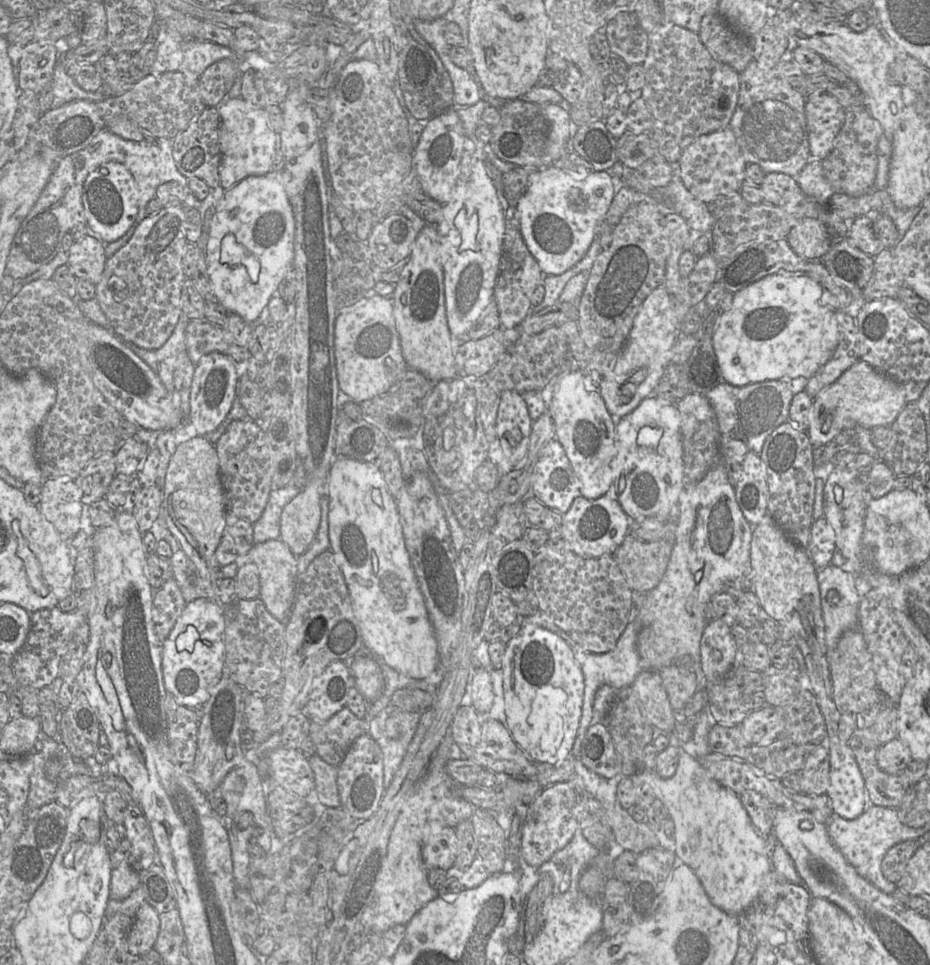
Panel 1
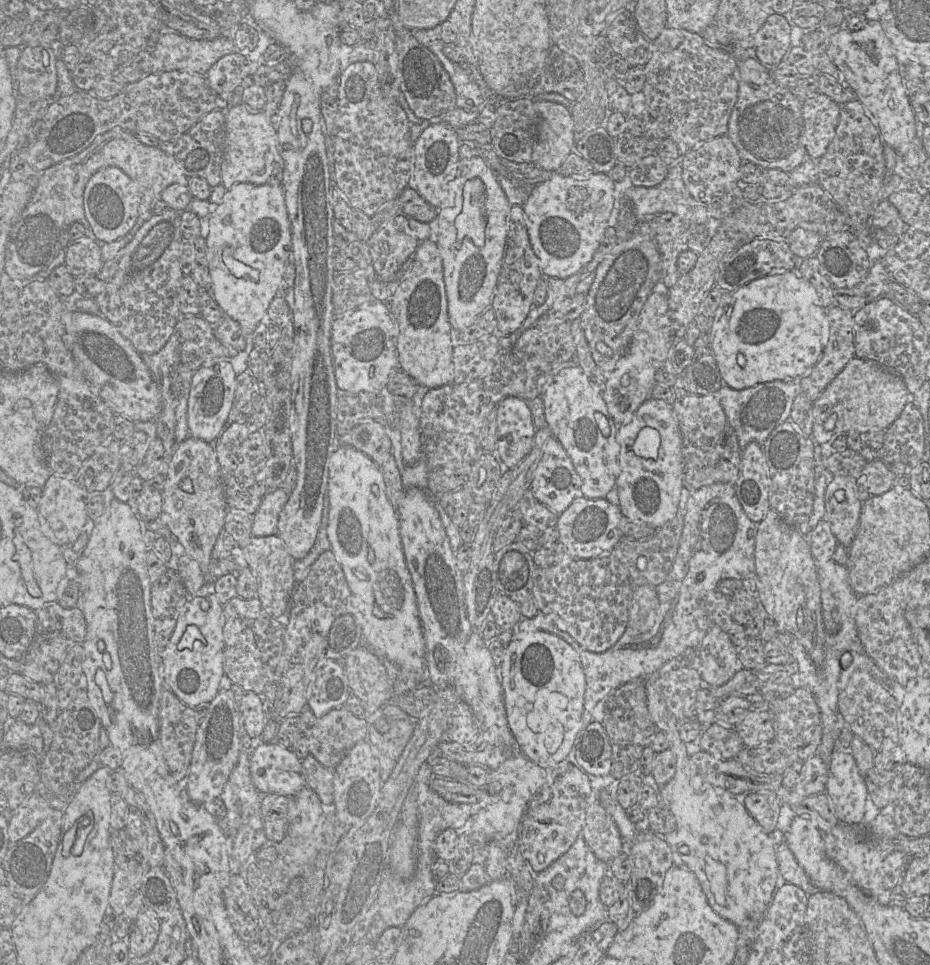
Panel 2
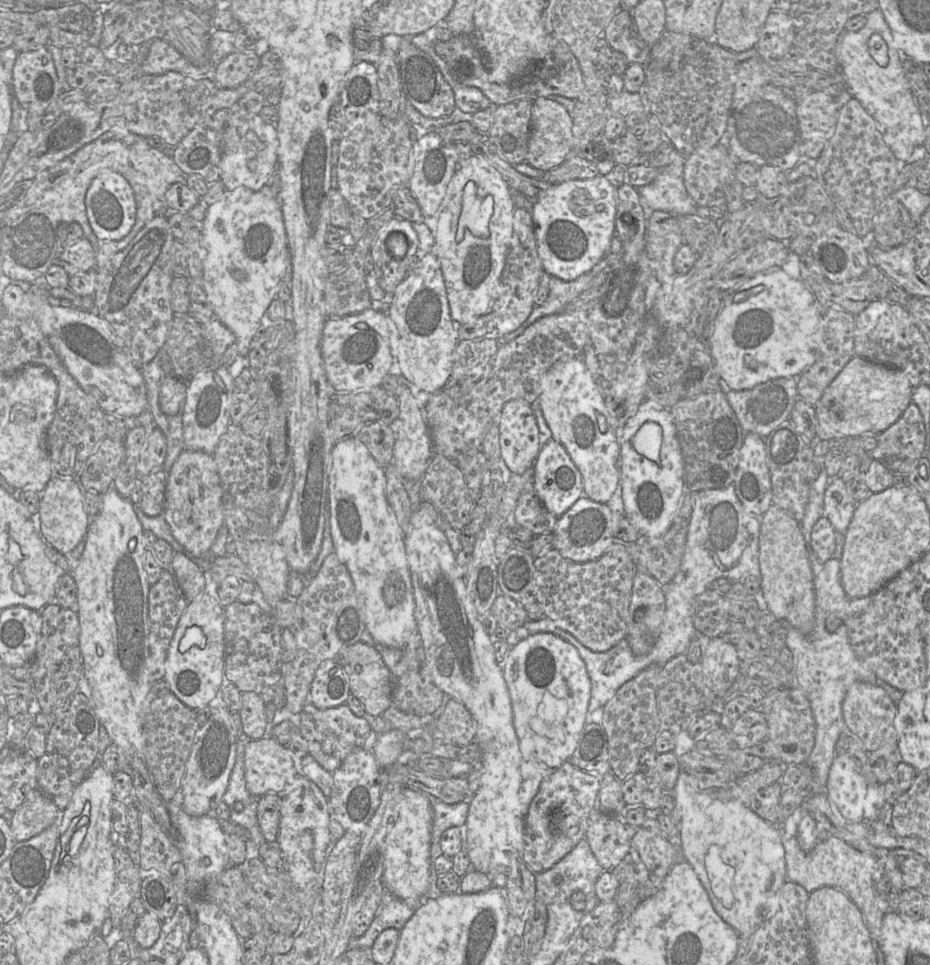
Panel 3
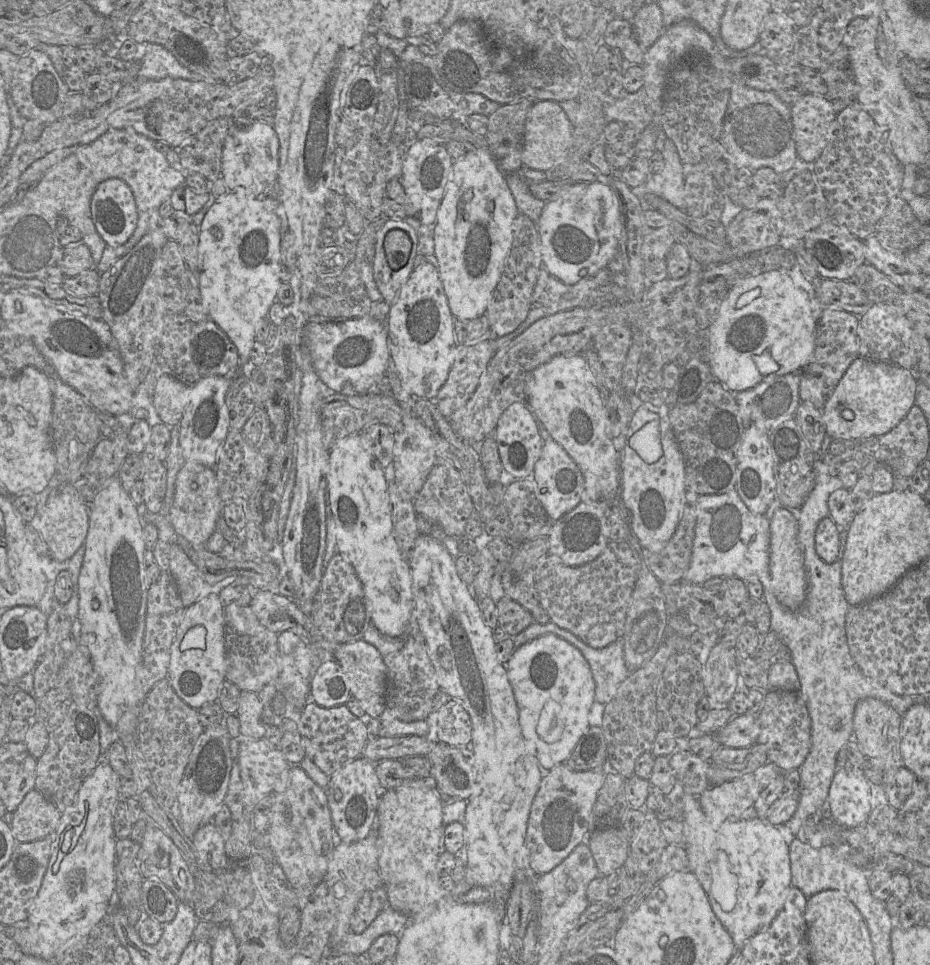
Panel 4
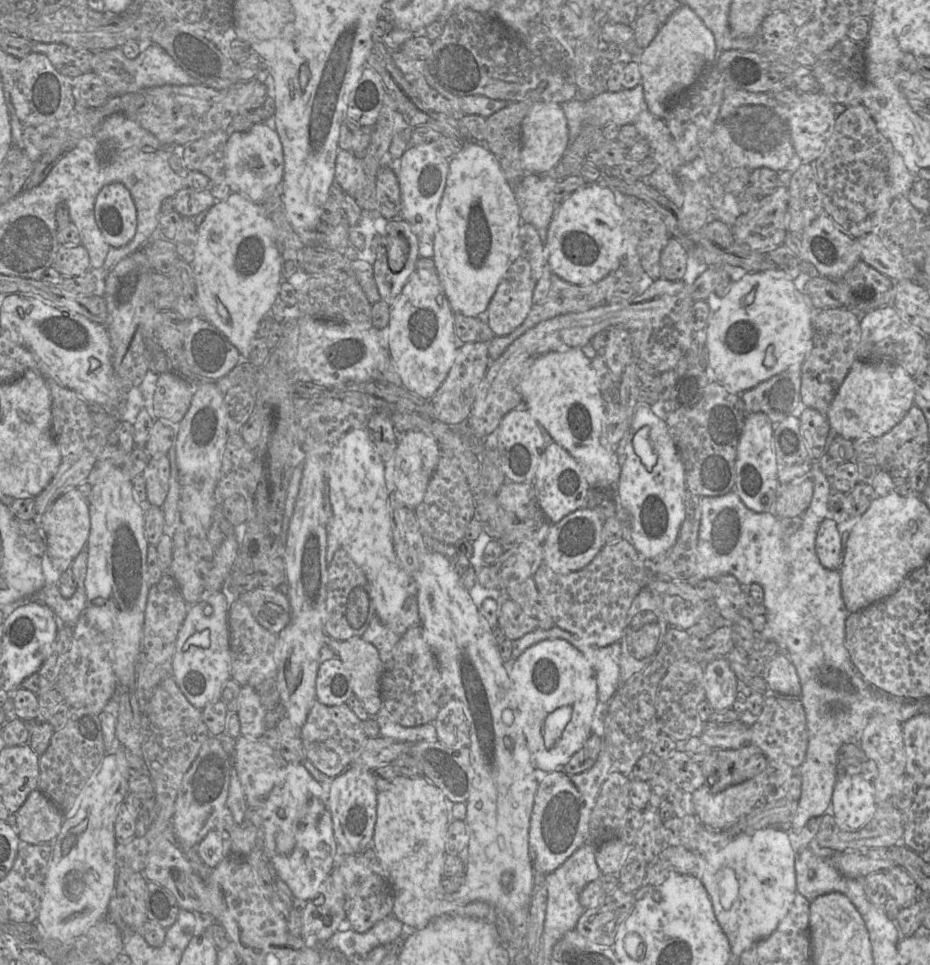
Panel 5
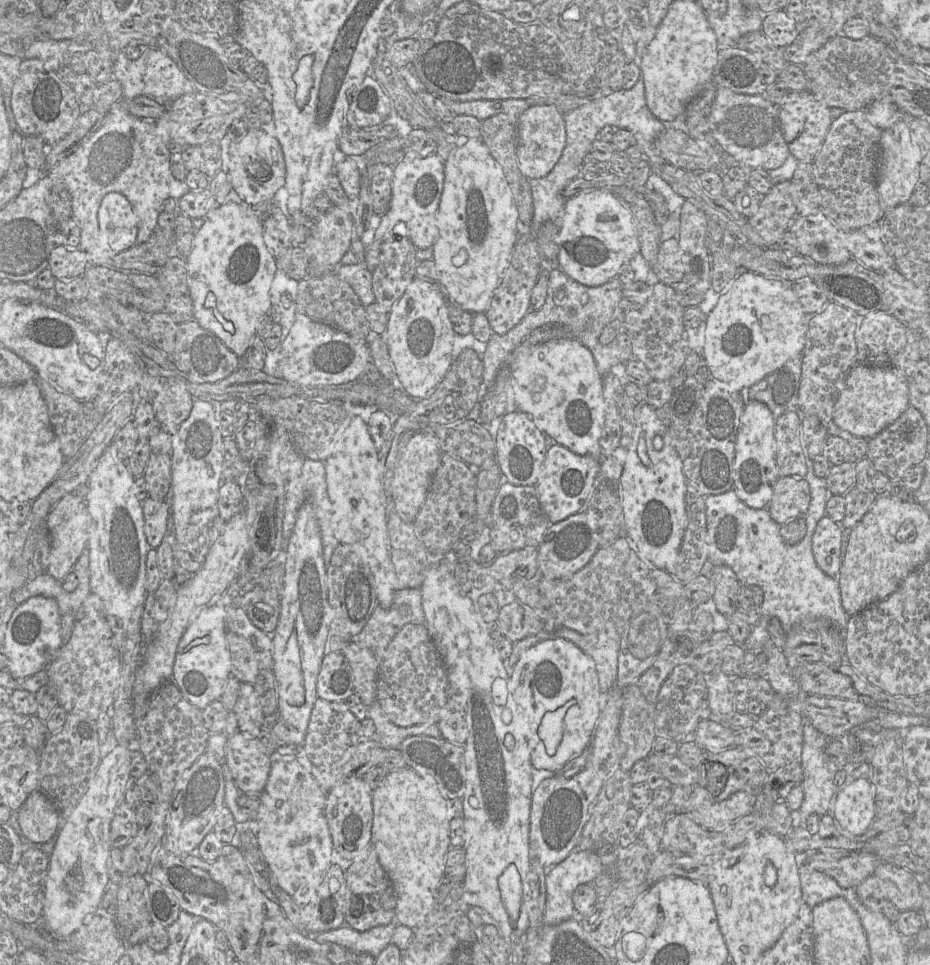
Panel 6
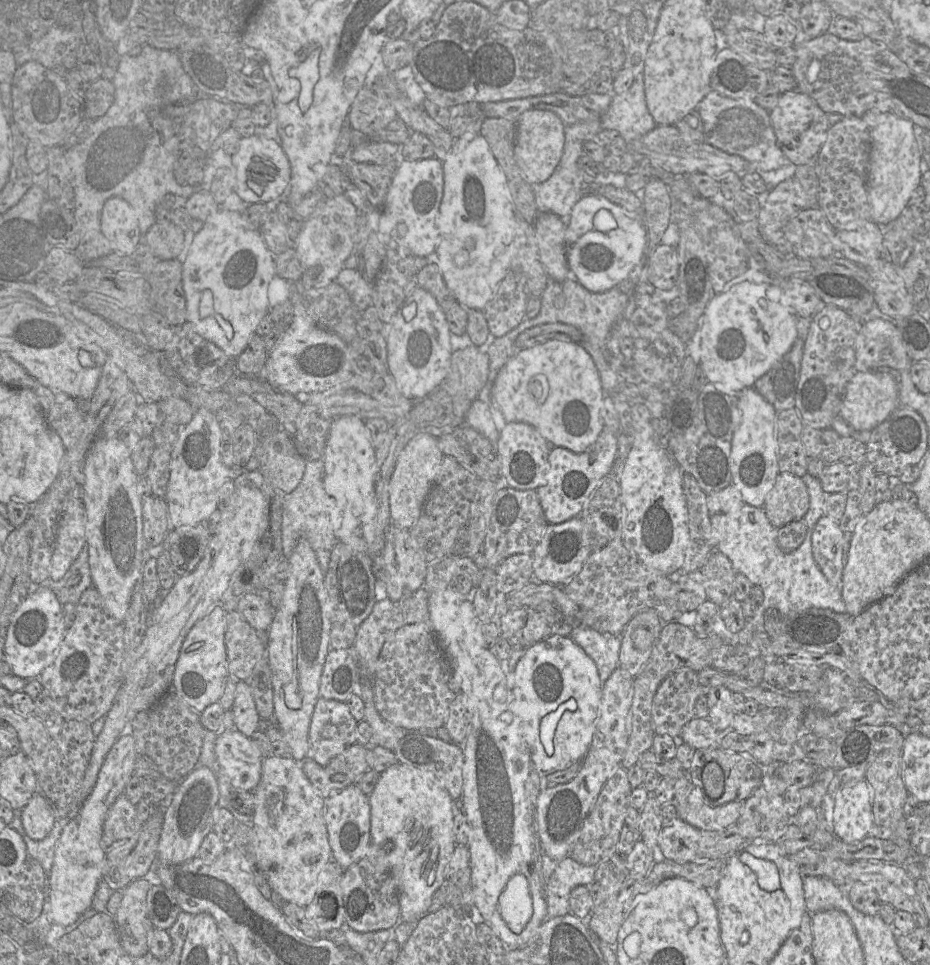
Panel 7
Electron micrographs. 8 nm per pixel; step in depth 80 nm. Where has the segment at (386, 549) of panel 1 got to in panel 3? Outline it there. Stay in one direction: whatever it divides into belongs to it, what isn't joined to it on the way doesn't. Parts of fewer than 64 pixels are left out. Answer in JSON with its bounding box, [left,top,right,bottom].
[327,436,419,649]

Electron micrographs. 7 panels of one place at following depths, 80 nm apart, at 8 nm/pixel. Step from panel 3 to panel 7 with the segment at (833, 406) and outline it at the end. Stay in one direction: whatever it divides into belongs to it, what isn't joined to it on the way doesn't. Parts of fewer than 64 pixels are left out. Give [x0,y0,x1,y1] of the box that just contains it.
[839,370,899,431]

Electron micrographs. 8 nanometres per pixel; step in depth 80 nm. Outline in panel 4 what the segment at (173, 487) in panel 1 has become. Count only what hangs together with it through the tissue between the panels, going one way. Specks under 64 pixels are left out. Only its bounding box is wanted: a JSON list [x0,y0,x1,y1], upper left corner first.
[169,461,221,546]

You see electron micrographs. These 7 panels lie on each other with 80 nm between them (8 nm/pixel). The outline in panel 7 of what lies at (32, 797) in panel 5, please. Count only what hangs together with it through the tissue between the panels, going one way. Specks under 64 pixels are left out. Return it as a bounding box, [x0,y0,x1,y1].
[21,791,56,840]

